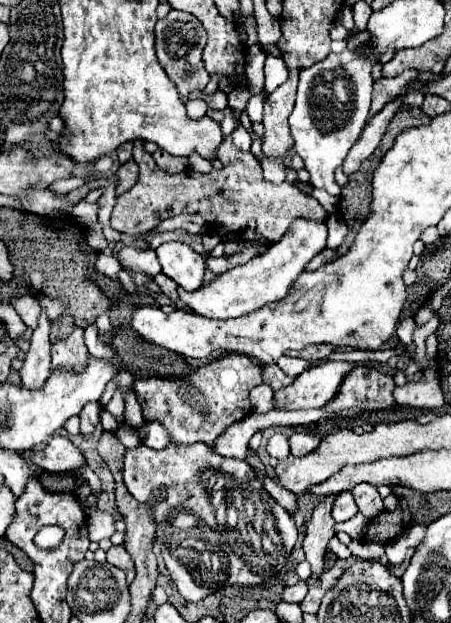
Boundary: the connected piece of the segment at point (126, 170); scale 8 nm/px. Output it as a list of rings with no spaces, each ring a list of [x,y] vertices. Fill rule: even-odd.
[[[129,161],[125,165],[119,167],[117,171],[119,175],[119,183],[117,183],[117,195],[123,195],[125,191],[129,191],[135,183],[137,183],[137,177],[139,177],[139,167],[135,161]]]

